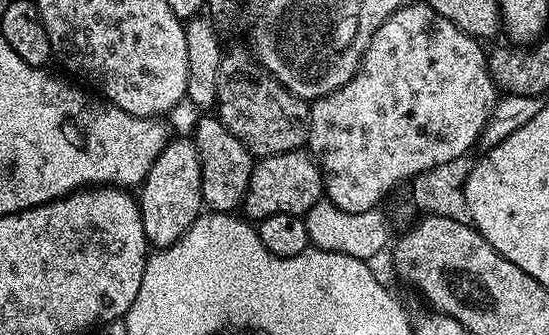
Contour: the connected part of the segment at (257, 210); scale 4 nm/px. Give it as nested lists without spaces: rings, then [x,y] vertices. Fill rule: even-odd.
[[[296,149],[290,153],[262,157],[251,171],[243,213],[249,219],[260,219],[276,213],[304,215],[311,207],[315,207],[317,201],[322,200],[324,192],[325,181],[321,177],[321,168],[308,152]]]

